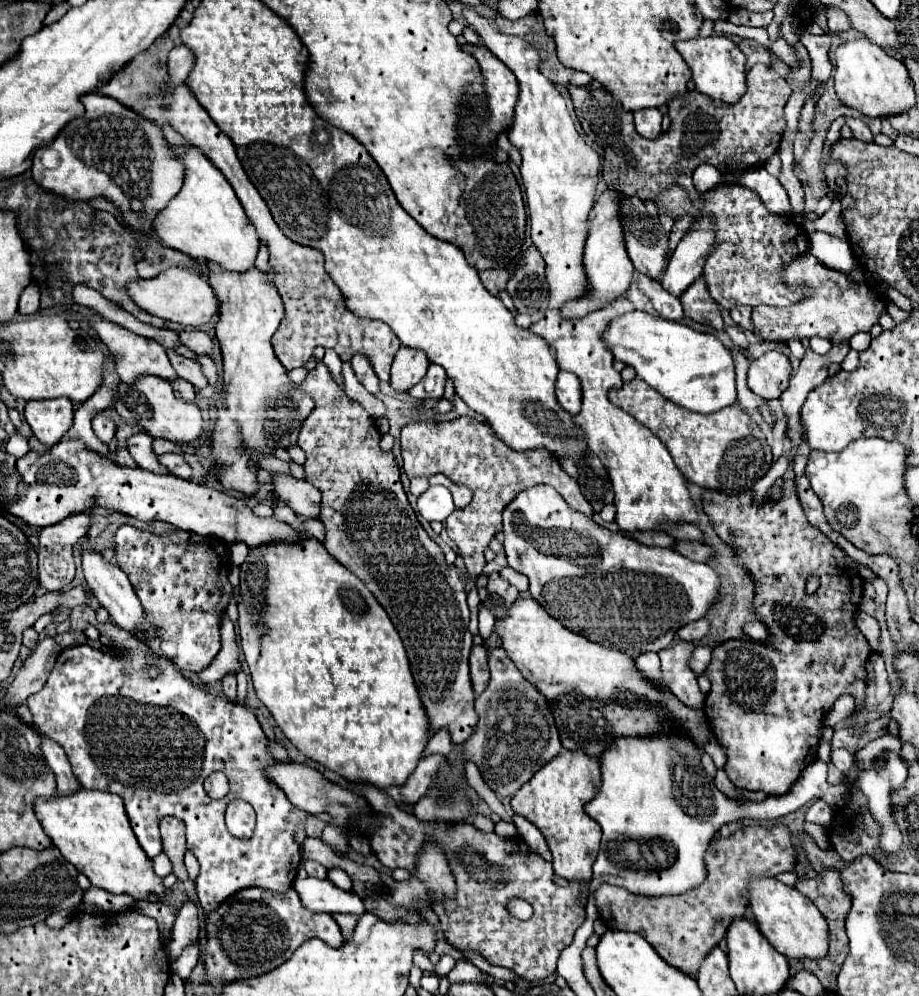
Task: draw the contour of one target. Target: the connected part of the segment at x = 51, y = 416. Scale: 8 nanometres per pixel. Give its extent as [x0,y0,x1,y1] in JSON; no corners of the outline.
[25,397,73,447]

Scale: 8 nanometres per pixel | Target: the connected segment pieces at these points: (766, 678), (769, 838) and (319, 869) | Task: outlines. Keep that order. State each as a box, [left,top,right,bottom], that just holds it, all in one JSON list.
[[701,481,871,795],[595,825,795,979],[303,861,327,879]]

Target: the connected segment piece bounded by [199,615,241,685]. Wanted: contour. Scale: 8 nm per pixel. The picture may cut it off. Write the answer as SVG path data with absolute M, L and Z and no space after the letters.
M227 615L221 621L221 639L223 639L221 641L221 651L217 653L217 657L213 659L209 669L199 673L199 679L205 685L217 683L225 675L237 673L237 669L241 667L241 663L239 663L239 649L237 649L237 643L235 643L235 627L233 627L233 623L229 621Z

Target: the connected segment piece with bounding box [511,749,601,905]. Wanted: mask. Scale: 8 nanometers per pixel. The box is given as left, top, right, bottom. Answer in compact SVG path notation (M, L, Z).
M563 749L549 765L543 765L513 797L511 807L515 813L529 819L545 837L549 851L553 853L553 869L567 881L581 883L581 903L587 901L587 887L591 883L591 867L595 863L601 827L585 811L585 803L595 797L599 785L599 763L597 759Z

